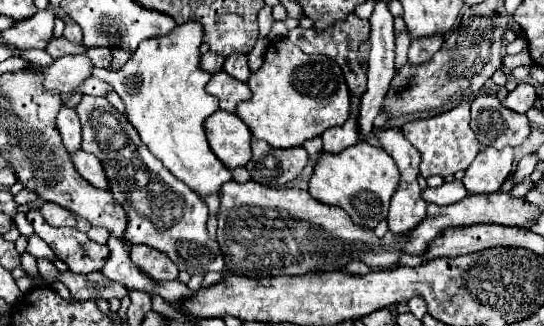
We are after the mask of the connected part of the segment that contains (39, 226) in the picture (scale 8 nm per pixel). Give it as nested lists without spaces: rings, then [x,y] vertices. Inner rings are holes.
[[[30,208],[26,214],[28,222],[34,226],[34,232],[54,250],[56,258],[66,262],[70,272],[90,274],[104,268],[108,260],[108,246],[102,246],[90,240],[84,232],[76,228],[54,228],[46,220],[38,208]]]

